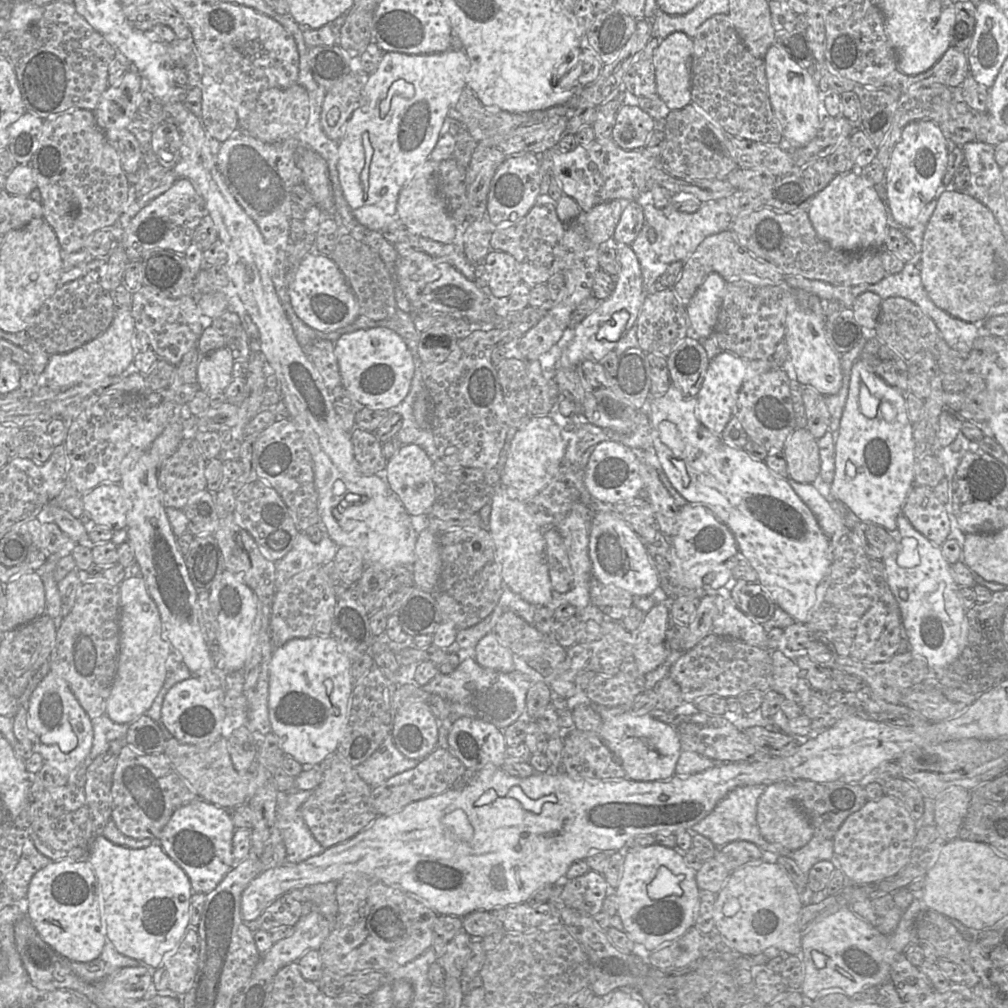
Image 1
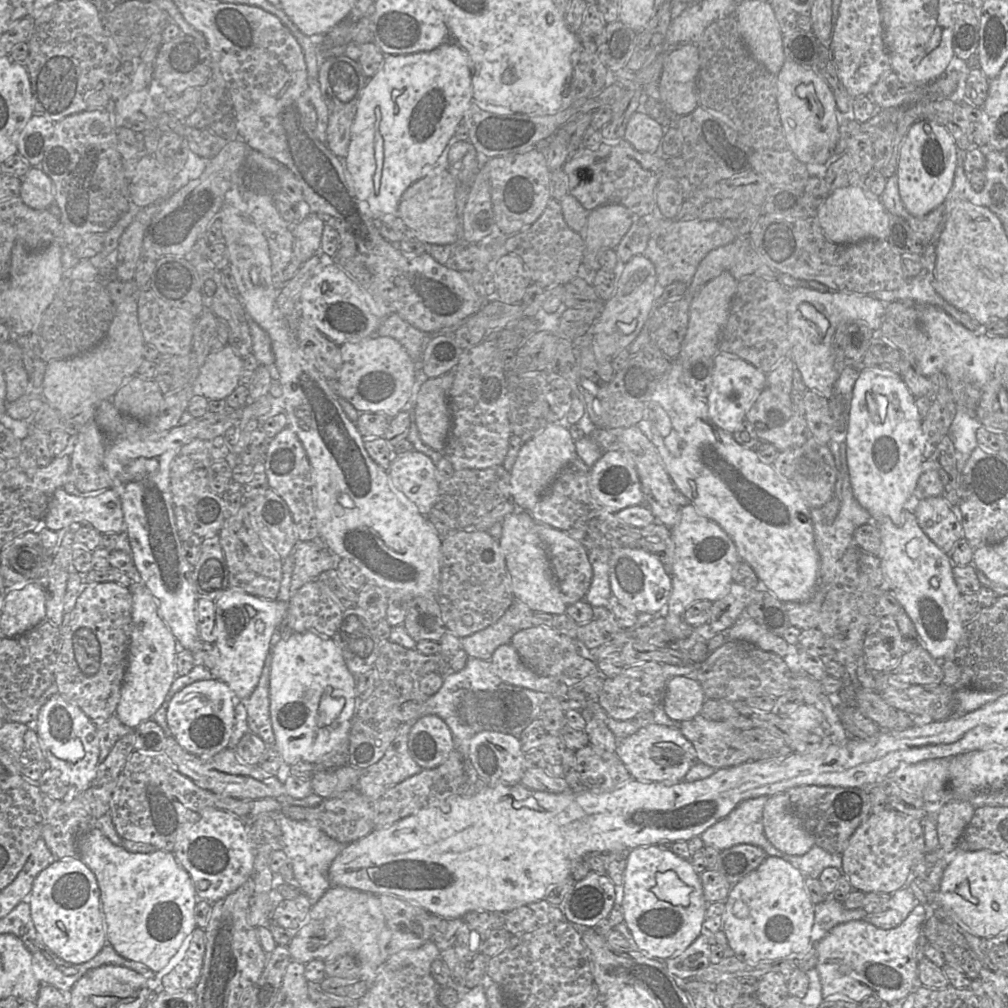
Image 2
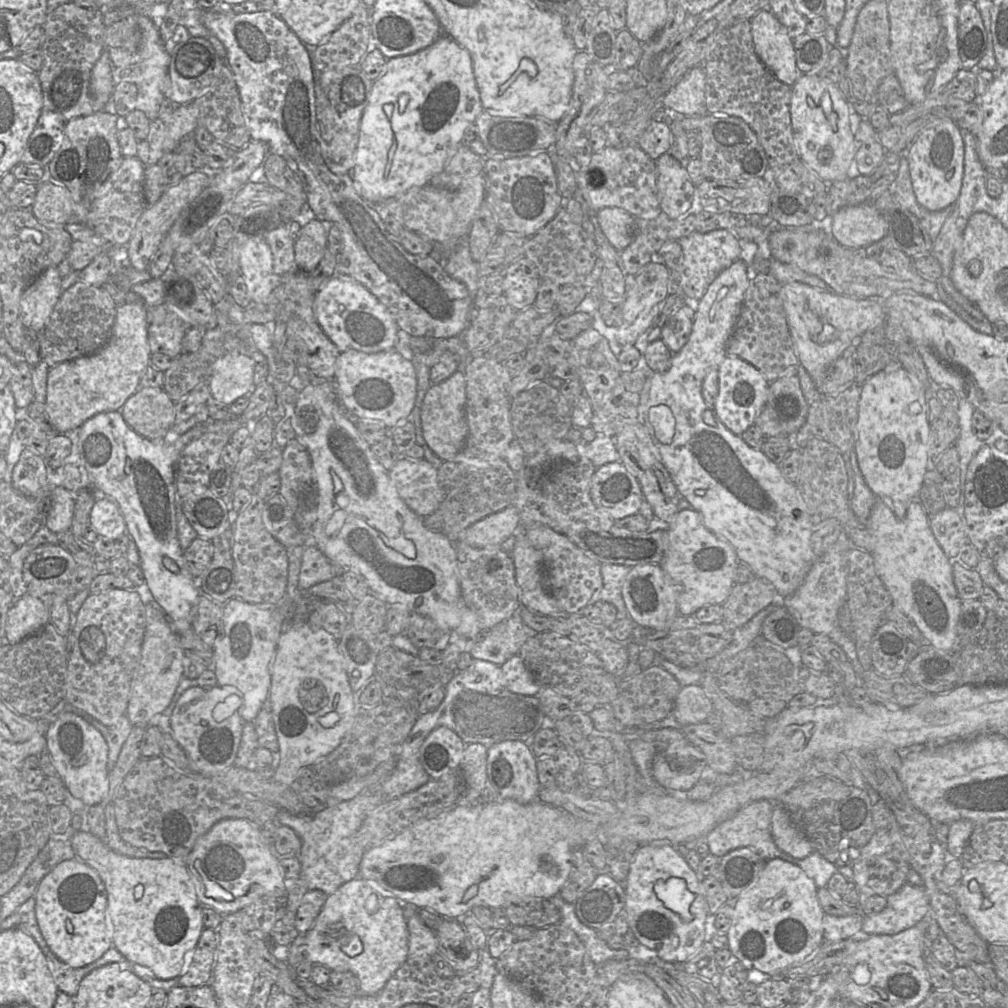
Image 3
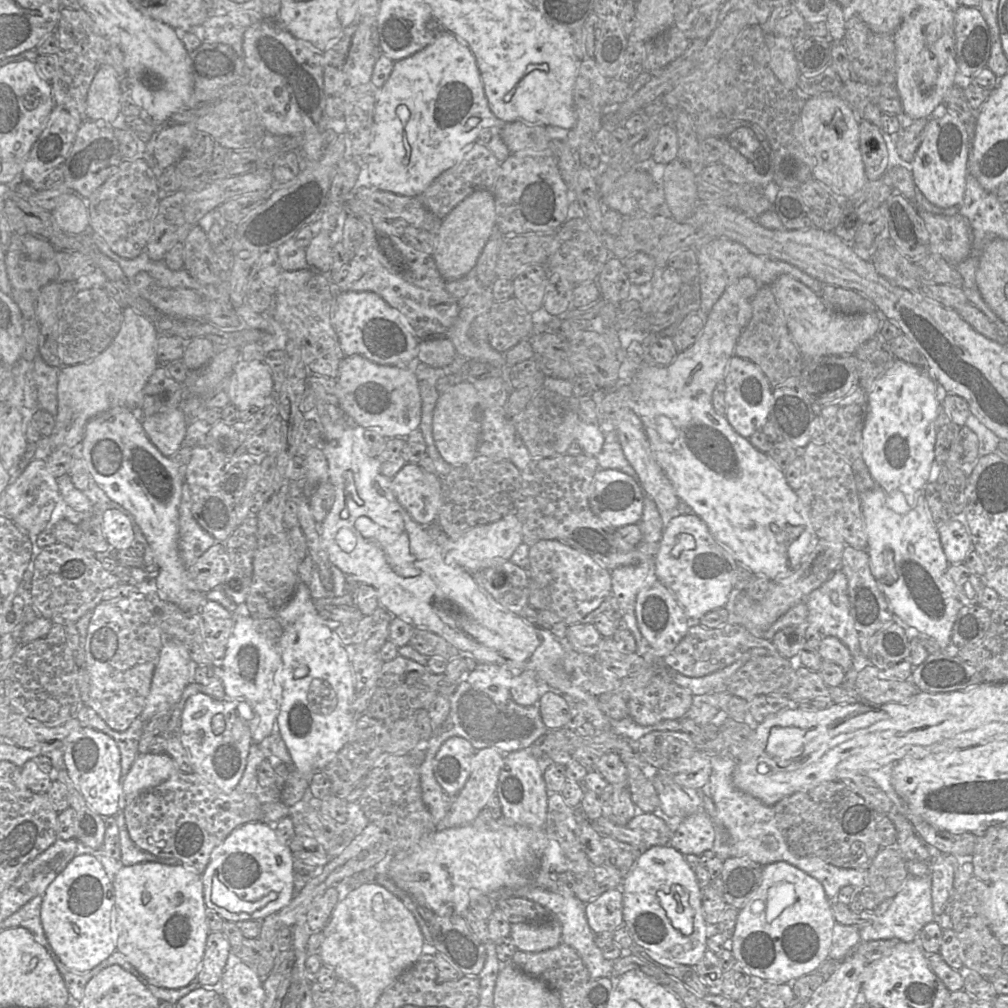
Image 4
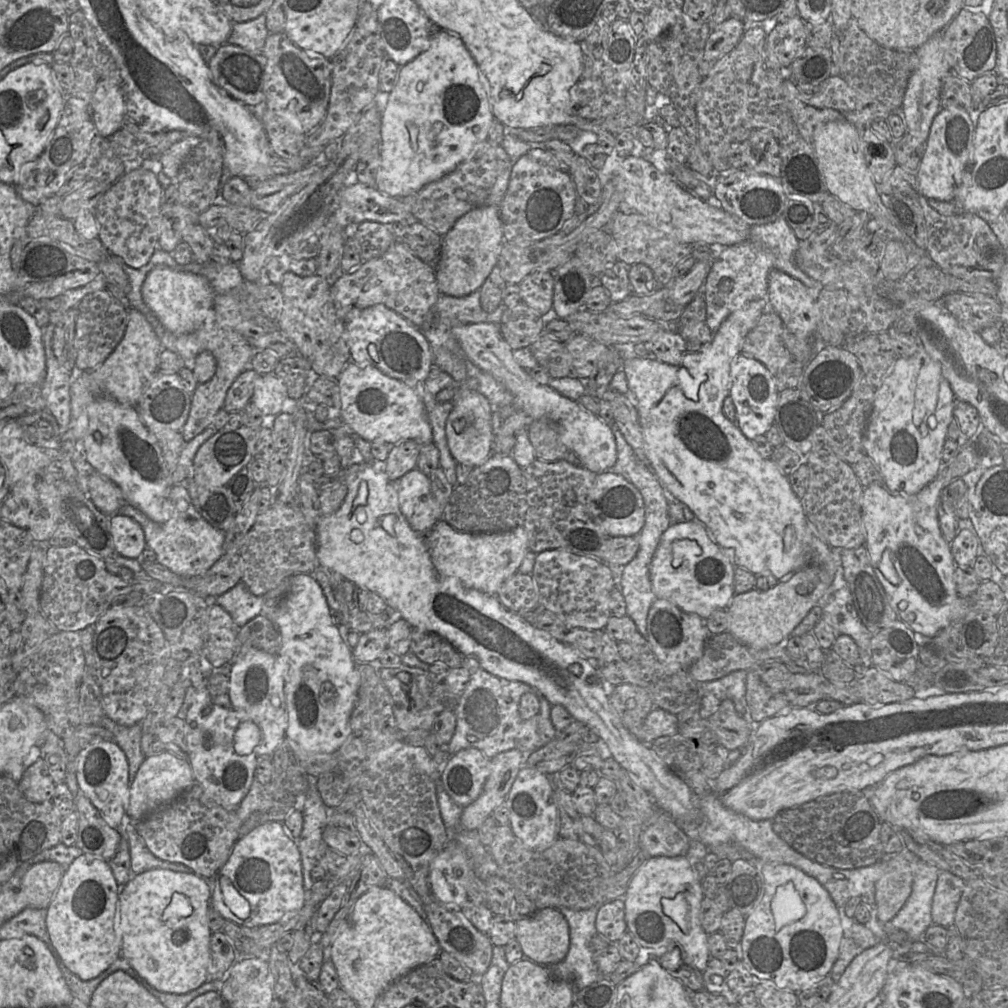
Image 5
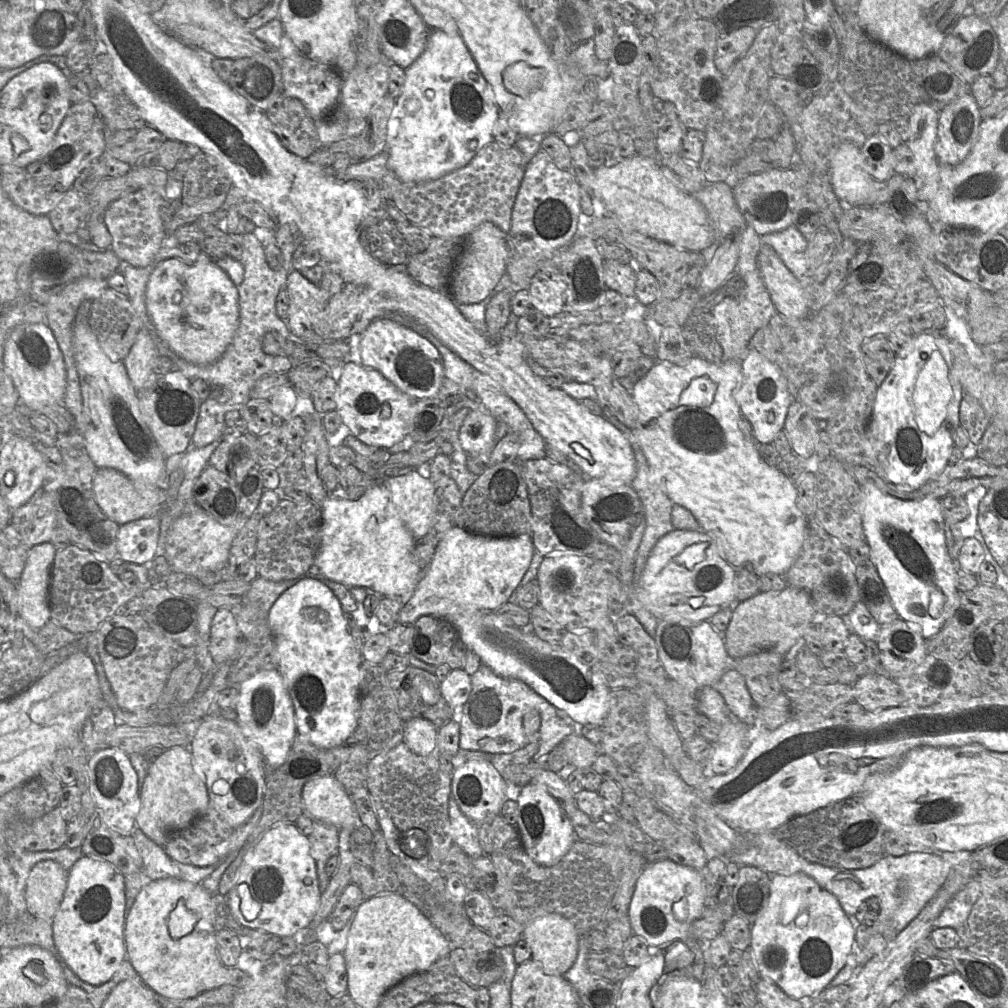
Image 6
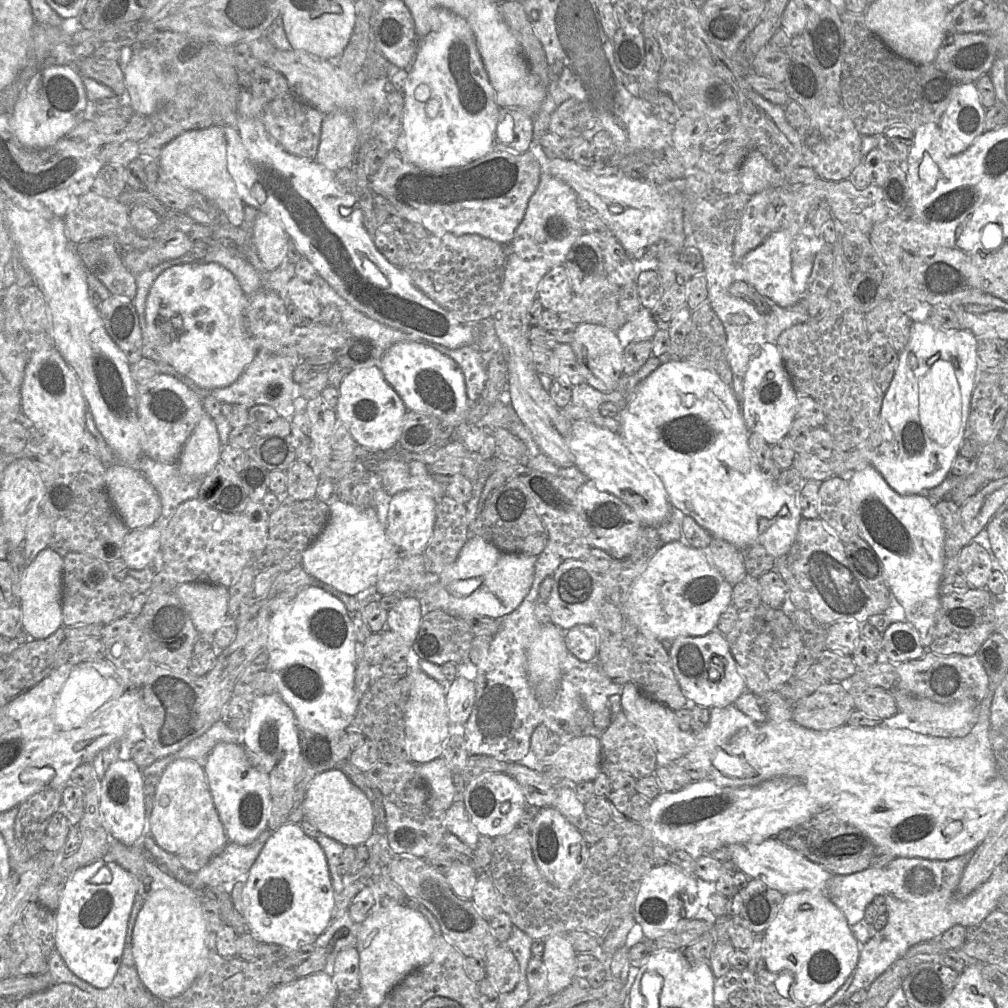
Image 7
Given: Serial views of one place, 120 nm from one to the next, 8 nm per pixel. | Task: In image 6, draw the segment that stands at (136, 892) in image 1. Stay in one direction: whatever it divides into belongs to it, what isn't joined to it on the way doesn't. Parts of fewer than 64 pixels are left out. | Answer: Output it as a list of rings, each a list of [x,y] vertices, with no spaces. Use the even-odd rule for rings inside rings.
[[[171,877],[155,879],[150,881],[140,890],[125,918],[124,953],[126,951],[129,957],[129,962],[139,974],[143,983],[153,992],[174,1000],[190,999],[205,991],[212,990],[223,985],[235,985],[239,983],[241,979],[242,973],[239,969],[227,968],[220,962],[216,948],[216,933],[217,932],[214,930],[213,926],[213,895],[206,891],[201,884],[194,884]]]

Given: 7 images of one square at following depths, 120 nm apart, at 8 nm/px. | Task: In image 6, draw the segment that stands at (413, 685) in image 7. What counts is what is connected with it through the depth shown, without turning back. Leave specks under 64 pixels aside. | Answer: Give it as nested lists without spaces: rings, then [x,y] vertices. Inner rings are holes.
[[[418,717],[404,726],[404,742],[417,755],[428,756],[437,747],[438,728],[429,720]]]

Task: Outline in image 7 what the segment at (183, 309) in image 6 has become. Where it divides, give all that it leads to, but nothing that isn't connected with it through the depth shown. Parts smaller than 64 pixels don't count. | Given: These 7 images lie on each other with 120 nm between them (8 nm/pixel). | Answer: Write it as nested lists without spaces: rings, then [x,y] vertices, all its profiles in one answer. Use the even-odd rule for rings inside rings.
[[[218,263],[171,266],[159,274],[147,297],[146,321],[152,345],[168,365],[197,386],[227,387],[257,352],[245,321],[247,302],[234,275]]]

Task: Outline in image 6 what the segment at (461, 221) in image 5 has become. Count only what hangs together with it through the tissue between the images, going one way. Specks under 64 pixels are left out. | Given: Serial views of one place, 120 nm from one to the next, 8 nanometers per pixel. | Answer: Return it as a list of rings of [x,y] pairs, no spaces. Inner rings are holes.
[[[486,221],[477,226],[465,239],[462,250],[457,256],[451,274],[450,290],[444,291],[457,303],[472,304],[490,299],[506,273],[509,257],[507,233],[494,223]]]

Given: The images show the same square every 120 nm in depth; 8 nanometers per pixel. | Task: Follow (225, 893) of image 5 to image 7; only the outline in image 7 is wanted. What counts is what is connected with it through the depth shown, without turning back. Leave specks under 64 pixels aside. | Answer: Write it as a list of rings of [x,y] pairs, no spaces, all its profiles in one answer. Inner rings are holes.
[[[285,823],[274,830],[247,874],[243,889],[243,918],[261,942],[277,944],[289,951],[313,943],[326,931],[333,917],[335,893],[326,855],[316,839],[306,835],[298,823]]]

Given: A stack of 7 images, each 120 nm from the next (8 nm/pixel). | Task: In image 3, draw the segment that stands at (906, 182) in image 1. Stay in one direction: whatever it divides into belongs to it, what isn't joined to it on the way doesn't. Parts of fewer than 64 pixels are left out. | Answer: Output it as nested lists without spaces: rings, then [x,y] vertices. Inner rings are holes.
[[[953,120],[922,131],[908,151],[909,172],[919,204],[929,211],[940,211],[957,201],[964,175],[964,142],[961,129]]]

